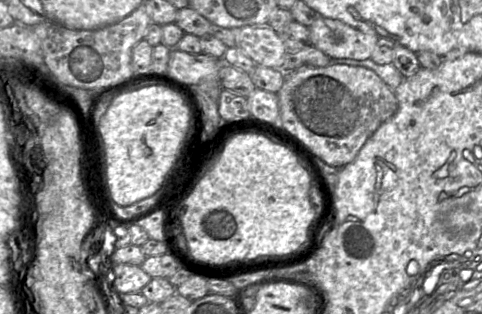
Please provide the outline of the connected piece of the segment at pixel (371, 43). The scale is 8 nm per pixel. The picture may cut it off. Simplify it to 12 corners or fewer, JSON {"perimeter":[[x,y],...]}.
{"perimeter":[[322,16],[307,28],[330,59],[369,59],[390,43]]}

